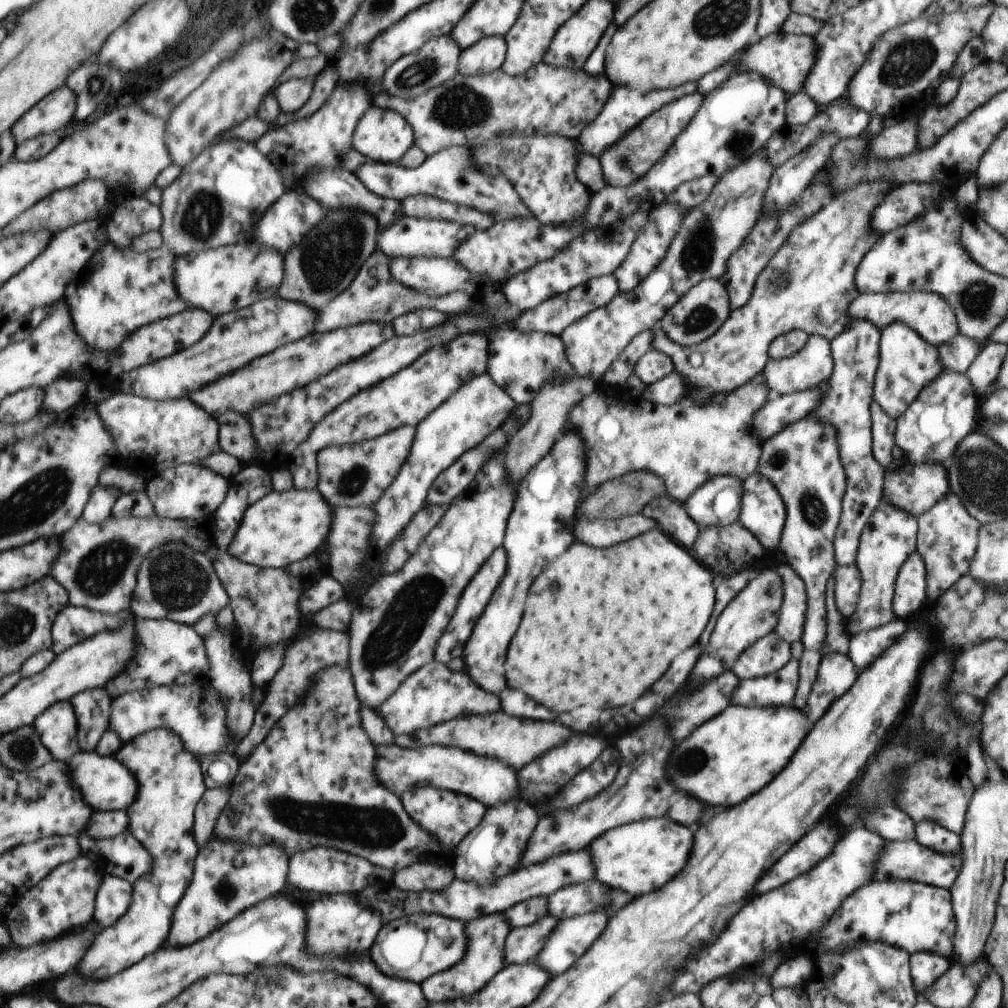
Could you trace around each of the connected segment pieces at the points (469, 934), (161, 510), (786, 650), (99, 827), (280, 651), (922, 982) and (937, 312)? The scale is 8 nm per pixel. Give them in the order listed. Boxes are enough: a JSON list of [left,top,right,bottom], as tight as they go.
[[423,914,511,1002],[146,463,230,522],[730,630,791,680],[83,811,129,839],[249,643,285,686],[909,953,951,997],[848,291,959,347]]

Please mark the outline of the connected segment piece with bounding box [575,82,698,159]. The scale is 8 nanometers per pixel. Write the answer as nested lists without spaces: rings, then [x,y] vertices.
[[[697,82],[686,83],[672,89],[657,89],[649,92],[641,92],[635,88],[627,88],[627,86],[615,88],[606,100],[606,104],[600,109],[599,118],[595,118],[589,125],[585,126],[575,139],[581,154],[597,159],[605,150],[619,142],[628,131],[639,126],[651,114],[669,105],[670,102],[677,101],[678,98],[697,92],[697,88]]]

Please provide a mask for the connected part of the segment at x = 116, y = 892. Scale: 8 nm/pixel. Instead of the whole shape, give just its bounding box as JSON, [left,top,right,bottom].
[95,874,134,928]

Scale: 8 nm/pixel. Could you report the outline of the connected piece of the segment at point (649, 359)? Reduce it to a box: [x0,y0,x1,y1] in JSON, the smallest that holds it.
[632,348,674,385]

